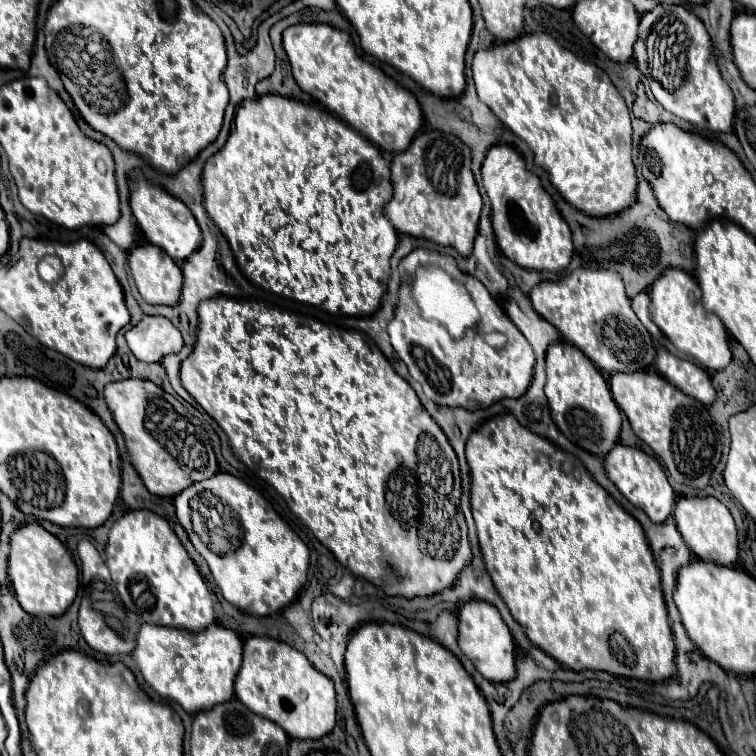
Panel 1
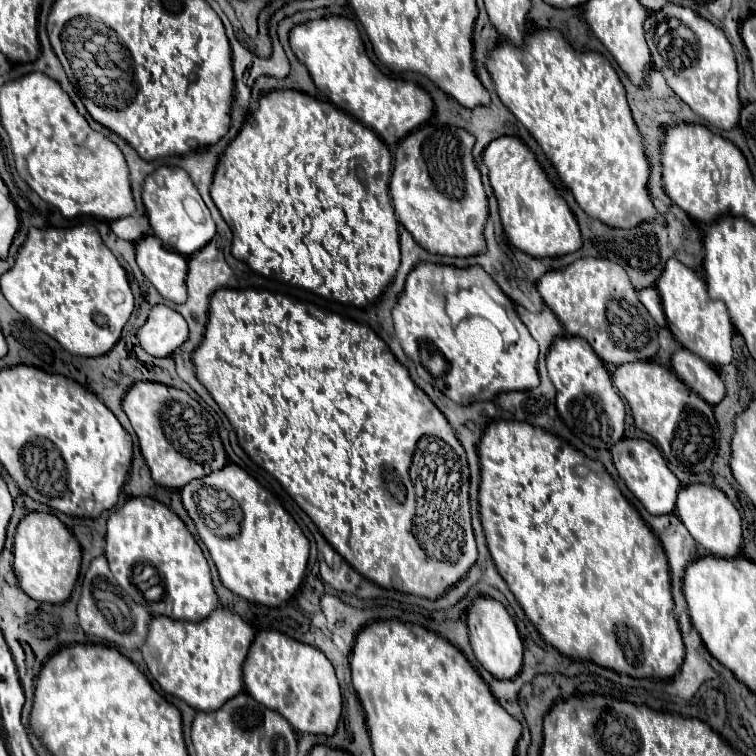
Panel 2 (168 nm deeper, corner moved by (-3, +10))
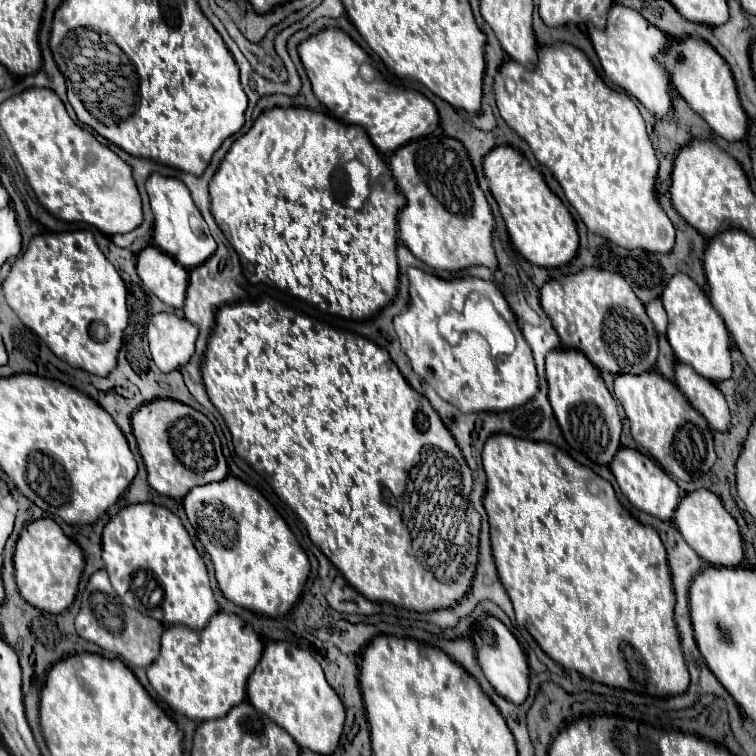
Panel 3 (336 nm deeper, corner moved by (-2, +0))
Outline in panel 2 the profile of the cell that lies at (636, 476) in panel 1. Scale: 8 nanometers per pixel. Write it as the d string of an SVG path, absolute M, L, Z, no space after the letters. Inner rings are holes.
M621 439L619 443L613 445L611 455L613 455L613 463L617 467L617 473L625 481L627 489L643 503L643 507L649 513L659 515L659 513L671 513L673 511L677 491L681 485L653 443L649 443L645 439Z

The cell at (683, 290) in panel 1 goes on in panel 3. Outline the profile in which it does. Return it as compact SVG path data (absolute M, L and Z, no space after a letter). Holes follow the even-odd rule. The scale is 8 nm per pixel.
M674 275L662 291L662 305L668 313L668 341L678 361L692 365L702 377L710 381L722 381L732 375L730 363L730 335L724 319L710 305L706 293L688 277Z

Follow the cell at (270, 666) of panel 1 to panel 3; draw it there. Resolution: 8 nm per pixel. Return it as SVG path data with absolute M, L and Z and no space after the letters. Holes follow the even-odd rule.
M286 641L266 643L260 663L248 679L248 701L282 729L286 729L302 749L330 755L344 729L344 705L328 685L324 669L308 649Z

